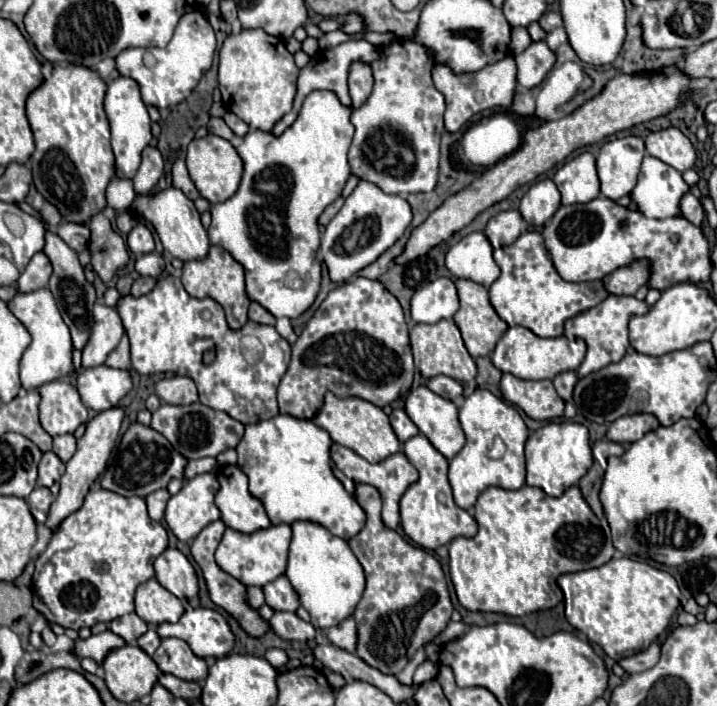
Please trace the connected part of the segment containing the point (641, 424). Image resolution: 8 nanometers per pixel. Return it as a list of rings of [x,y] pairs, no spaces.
[[[635,413],[613,421],[611,431],[607,431],[607,437],[611,437],[611,441],[615,443],[633,443],[657,427],[659,427],[657,417],[647,413]]]

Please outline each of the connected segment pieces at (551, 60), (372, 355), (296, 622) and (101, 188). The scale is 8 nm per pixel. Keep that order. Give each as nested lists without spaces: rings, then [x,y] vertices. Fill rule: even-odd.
[[[545,41],[531,43],[523,53],[515,55],[517,61],[517,83],[523,87],[539,85],[545,75],[555,65],[555,53],[547,47]]]
[[[357,277],[355,281],[345,283],[327,295],[327,299],[315,311],[315,315],[299,335],[297,343],[293,345],[289,369],[277,389],[279,413],[293,415],[299,419],[311,419],[323,405],[323,395],[327,391],[339,397],[355,395],[377,407],[385,407],[391,401],[407,395],[413,383],[413,373],[415,367],[409,345],[409,329],[399,301],[379,281]]]
[[[275,611],[275,615],[269,619],[269,625],[275,635],[291,641],[307,641],[315,637],[315,629],[311,623],[305,623],[297,617],[297,613],[287,611]]]
[[[55,65],[53,75],[27,97],[27,119],[35,137],[33,185],[61,211],[63,221],[89,223],[93,213],[105,209],[105,187],[115,177],[103,109],[105,89],[107,83],[99,73],[85,65]]]

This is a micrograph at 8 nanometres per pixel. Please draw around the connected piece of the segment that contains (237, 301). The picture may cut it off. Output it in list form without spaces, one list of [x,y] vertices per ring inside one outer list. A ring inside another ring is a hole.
[[[211,245],[209,253],[205,259],[201,261],[187,261],[183,265],[183,277],[181,277],[185,291],[191,297],[197,299],[205,299],[211,297],[215,299],[227,315],[227,323],[231,329],[241,329],[247,323],[247,307],[249,307],[249,299],[245,293],[245,279],[243,279],[243,269],[237,261],[233,261],[233,257],[219,245]]]

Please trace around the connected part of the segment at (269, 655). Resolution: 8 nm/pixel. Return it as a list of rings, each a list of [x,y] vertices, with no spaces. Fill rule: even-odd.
[[[267,649],[265,659],[267,659],[275,669],[287,665],[287,653],[285,653],[283,649]]]

